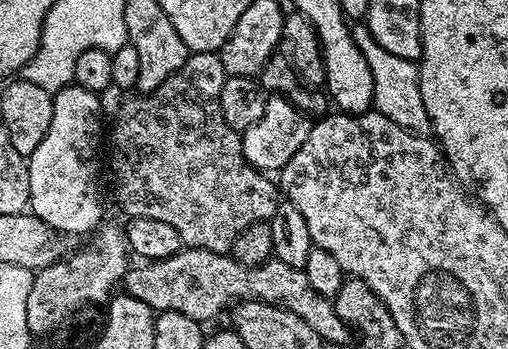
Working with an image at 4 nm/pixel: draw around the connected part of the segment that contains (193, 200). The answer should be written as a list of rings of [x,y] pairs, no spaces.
[[[191,53],[186,63],[180,67],[160,88],[156,88],[151,94],[142,94],[138,98],[130,98],[118,110],[118,119],[114,122],[114,131],[109,131],[108,146],[110,142],[110,170],[114,173],[114,194],[122,205],[122,210],[130,218],[147,218],[148,220],[160,220],[174,228],[174,224],[180,224],[180,200],[188,198],[188,212],[246,212],[246,223],[248,225],[257,222],[270,222],[277,212],[280,203],[280,190],[269,173],[250,166],[249,160],[245,158],[242,151],[242,134],[234,130],[224,120],[224,112],[220,108],[220,92],[224,88],[228,75],[221,57],[217,53],[200,54]]]

